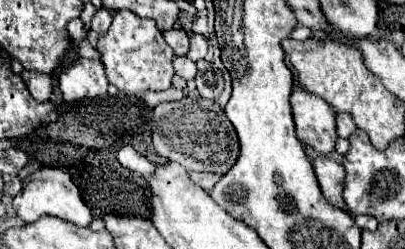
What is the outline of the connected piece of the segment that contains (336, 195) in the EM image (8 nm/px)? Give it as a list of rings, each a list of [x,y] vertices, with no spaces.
[[[318,158],[312,162],[314,166],[314,172],[318,176],[318,182],[320,182],[320,188],[322,188],[322,194],[324,198],[342,208],[342,210],[348,210],[344,198],[342,198],[342,192],[344,192],[344,178],[346,178],[346,172],[342,168],[342,164],[338,162],[332,162],[328,158]]]

